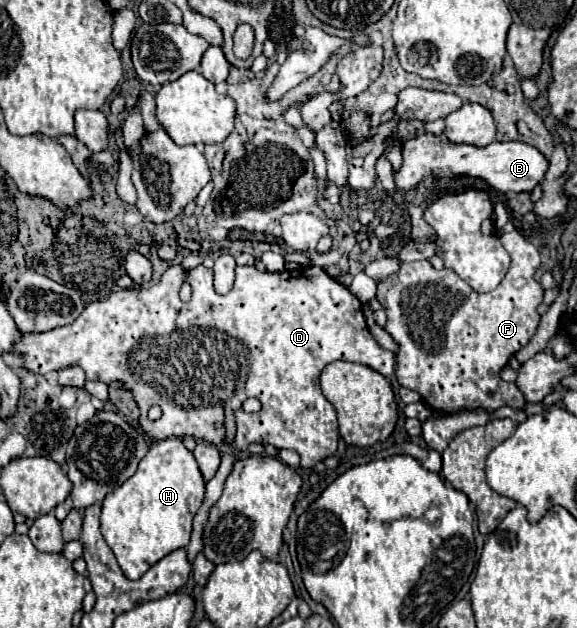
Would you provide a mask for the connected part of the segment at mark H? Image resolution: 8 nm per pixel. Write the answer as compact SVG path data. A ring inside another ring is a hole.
M179 438L153 442L135 476L115 488L101 510L101 534L129 580L139 580L149 566L173 550L187 548L191 524L203 498L205 480L193 452Z

